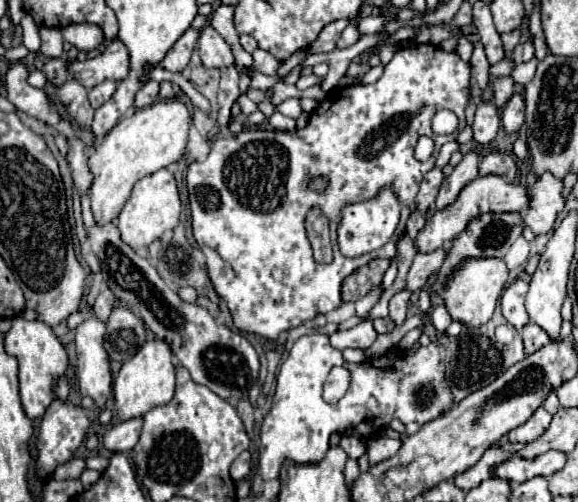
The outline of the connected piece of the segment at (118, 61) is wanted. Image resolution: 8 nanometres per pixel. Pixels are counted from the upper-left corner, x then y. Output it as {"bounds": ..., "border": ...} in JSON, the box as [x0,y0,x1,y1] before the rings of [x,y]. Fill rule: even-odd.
{"bounds":[69,39,129,89],"border":[[[115,39],[107,45],[107,49],[87,61],[69,61],[69,71],[71,75],[85,87],[85,89],[93,89],[95,85],[113,79],[113,81],[121,81],[129,75],[129,51],[127,47]]]}

